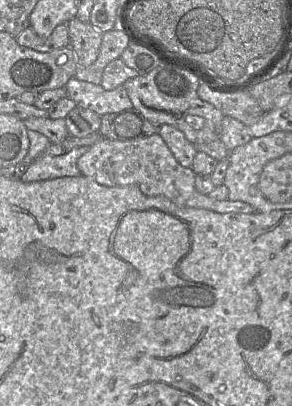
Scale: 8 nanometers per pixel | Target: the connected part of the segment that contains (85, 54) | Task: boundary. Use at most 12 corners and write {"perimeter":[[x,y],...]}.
{"perimeter":[[78,18],[68,23],[78,66],[92,65],[103,34]]}

